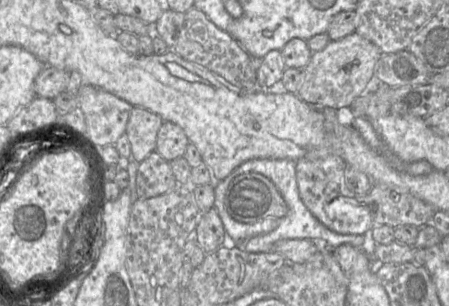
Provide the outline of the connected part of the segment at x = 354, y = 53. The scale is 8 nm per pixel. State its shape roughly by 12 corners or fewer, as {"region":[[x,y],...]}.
{"region":[[356,32],[312,53],[297,95],[320,110],[367,91],[383,54]]}

